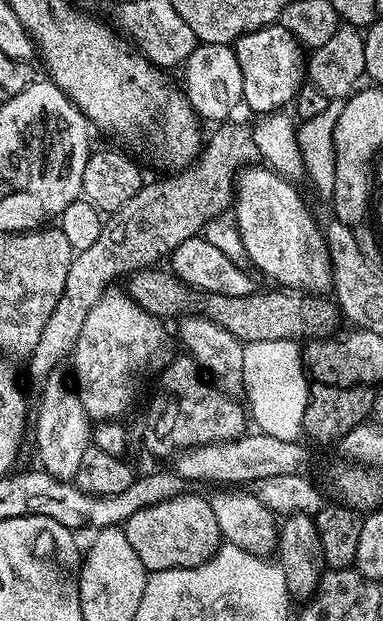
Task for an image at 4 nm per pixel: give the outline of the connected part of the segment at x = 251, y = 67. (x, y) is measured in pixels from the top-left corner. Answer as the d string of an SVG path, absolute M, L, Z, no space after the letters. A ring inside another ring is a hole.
M273 24L263 26L249 34L243 34L237 38L234 43L234 49L238 60L238 65L242 70L242 98L243 105L249 106L256 116L269 115L273 112L284 108L288 102L291 103L295 99L301 86L306 82L306 50L300 45L291 32L282 25Z

